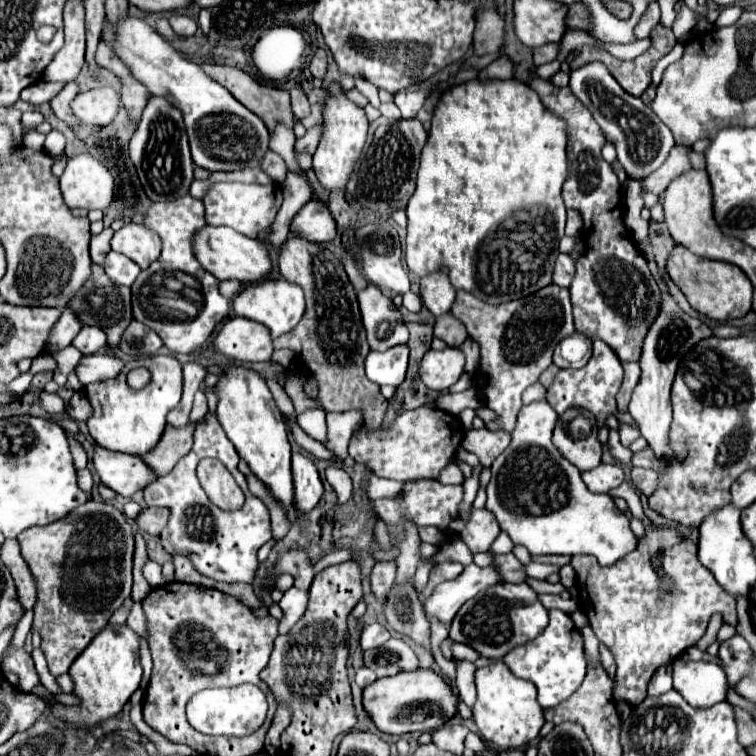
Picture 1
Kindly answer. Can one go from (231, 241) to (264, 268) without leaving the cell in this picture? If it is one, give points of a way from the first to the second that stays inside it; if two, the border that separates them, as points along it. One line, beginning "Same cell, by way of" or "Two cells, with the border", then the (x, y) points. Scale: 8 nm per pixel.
Same cell, by way of (259, 269)

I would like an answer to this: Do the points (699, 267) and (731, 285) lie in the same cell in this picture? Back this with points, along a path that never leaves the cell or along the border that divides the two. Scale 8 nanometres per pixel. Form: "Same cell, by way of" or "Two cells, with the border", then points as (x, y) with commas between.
Same cell, by way of (714, 279)

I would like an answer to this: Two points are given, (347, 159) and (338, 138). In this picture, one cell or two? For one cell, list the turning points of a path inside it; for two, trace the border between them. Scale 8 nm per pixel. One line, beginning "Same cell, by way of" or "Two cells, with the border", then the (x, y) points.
Same cell, by way of (343, 149)

